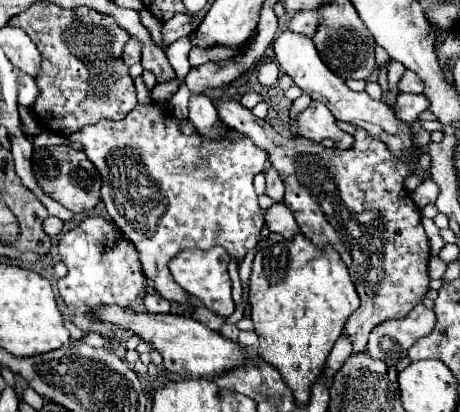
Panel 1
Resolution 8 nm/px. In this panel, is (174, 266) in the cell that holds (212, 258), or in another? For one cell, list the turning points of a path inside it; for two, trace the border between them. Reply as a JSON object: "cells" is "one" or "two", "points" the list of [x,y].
{"cells":"one","points":[[193,266]]}

